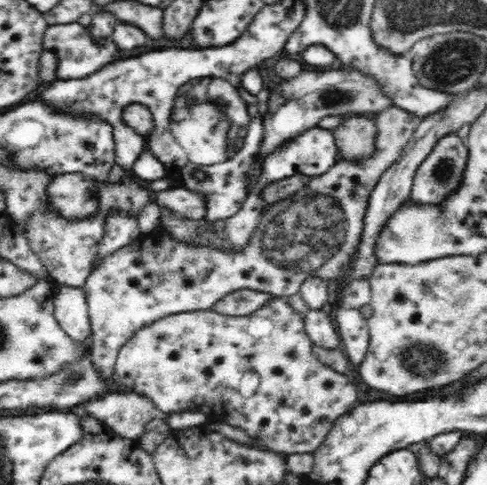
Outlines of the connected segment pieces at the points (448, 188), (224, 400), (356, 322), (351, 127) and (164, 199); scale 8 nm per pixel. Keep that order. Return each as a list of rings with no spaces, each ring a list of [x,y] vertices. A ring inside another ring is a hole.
[[[460,133],[439,137],[426,160],[419,164],[413,178],[411,202],[417,206],[440,206],[448,201],[464,180],[469,149]]]
[[[270,297],[258,309],[248,313],[246,316],[228,316],[211,309],[181,312],[162,317],[160,320],[146,325],[145,328],[139,329],[132,335],[119,350],[117,361],[115,362],[114,379],[120,387],[129,386],[136,394],[147,396],[156,405],[161,414],[181,412],[183,409],[197,410],[210,419],[220,419],[232,425],[240,426],[242,431],[254,439],[254,444],[261,444],[266,449],[272,449],[274,452],[288,454],[313,453],[324,442],[326,435],[329,434],[337,419],[344,414],[348,414],[358,404],[356,402],[358,394],[356,394],[356,386],[350,383],[350,380],[344,373],[336,372],[329,365],[321,363],[319,358],[312,353],[312,344],[313,342],[305,332],[302,316],[293,310],[284,297]],[[242,376],[254,376],[254,380],[258,380],[258,384],[254,384],[254,392],[242,392]]]
[[[340,306],[336,313],[338,335],[342,338],[342,349],[348,360],[359,365],[369,347],[369,327],[367,319],[358,309]]]
[[[345,116],[331,132],[341,158],[356,160],[370,157],[375,151],[376,125],[369,116]]]
[[[175,187],[156,193],[154,201],[160,208],[167,208],[184,218],[200,220],[208,210],[209,198],[198,191]]]

